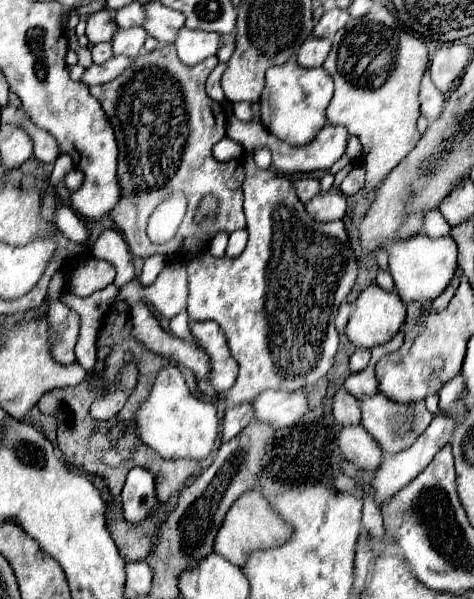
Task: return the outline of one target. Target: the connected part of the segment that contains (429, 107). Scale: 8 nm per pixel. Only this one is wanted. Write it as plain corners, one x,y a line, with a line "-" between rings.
426,72
424,82
422,82
422,90
420,90
420,104
422,104
422,112
426,114
428,120
434,120
434,116
438,116
442,112
442,104
444,104
444,96
442,92
438,92
430,80
430,74

